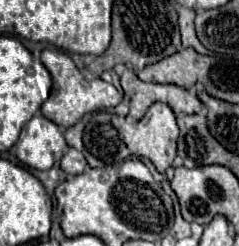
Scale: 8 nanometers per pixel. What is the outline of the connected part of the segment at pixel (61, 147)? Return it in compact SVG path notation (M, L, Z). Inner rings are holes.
M34 116L20 132L16 142L18 160L34 170L48 170L60 162L68 148L58 124L44 116Z

